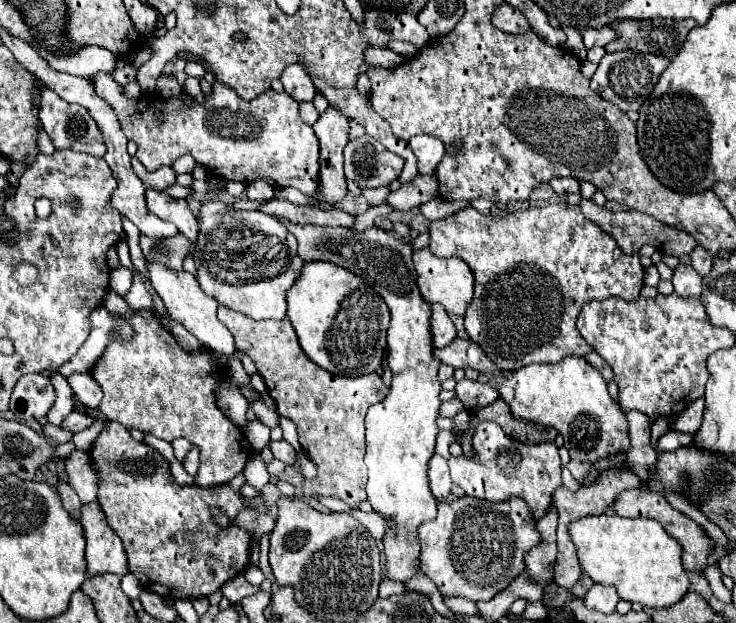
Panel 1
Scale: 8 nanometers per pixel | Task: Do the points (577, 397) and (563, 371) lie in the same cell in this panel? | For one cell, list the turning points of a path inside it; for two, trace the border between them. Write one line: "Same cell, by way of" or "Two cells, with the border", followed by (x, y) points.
Same cell, by way of (568, 383)

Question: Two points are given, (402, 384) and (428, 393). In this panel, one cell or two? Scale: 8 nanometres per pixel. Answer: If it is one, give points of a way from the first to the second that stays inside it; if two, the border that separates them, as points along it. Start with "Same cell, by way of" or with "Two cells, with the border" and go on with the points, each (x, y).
Same cell, by way of (413, 393)

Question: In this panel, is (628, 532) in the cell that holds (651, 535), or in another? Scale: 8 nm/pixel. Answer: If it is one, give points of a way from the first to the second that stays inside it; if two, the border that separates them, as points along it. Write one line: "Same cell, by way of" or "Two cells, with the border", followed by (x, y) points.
Same cell, by way of (639, 534)

